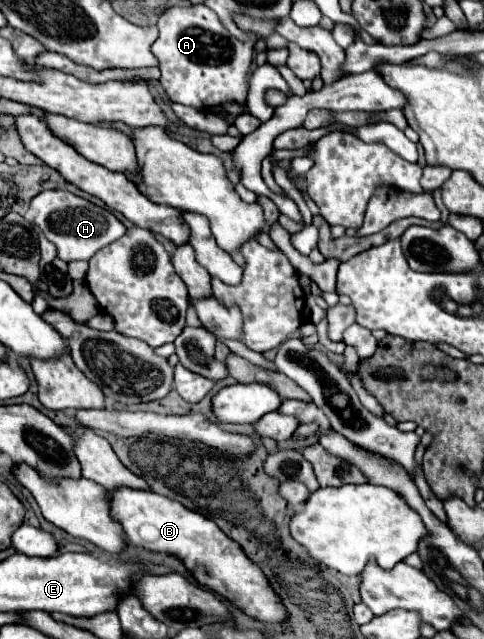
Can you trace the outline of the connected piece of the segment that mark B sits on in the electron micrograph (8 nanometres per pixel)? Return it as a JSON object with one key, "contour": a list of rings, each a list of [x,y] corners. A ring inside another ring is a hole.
{"contour":[[[118,487],[108,491],[110,515],[118,521],[126,533],[126,539],[138,547],[156,553],[176,555],[184,561],[192,577],[210,591],[224,595],[228,601],[238,605],[246,615],[260,621],[282,621],[286,619],[286,607],[278,595],[266,583],[266,575],[244,555],[238,543],[222,535],[218,525],[186,507],[182,503],[166,499],[152,491]]]}

